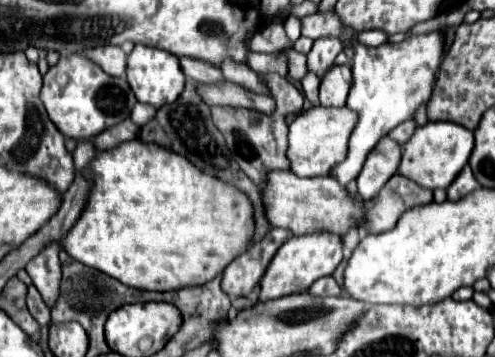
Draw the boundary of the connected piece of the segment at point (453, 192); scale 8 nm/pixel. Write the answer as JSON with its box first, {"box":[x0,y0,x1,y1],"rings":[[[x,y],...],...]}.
{"box":[445,166,479,202],"rings":[[[465,166],[459,176],[455,178],[455,182],[451,182],[451,186],[445,190],[447,192],[447,200],[455,202],[455,200],[461,200],[463,196],[467,196],[469,192],[473,192],[475,188],[479,188],[479,182],[475,182],[475,176],[471,172],[469,166]]]}

